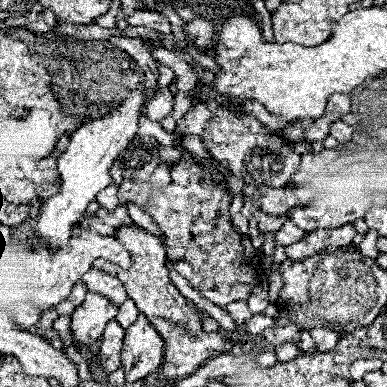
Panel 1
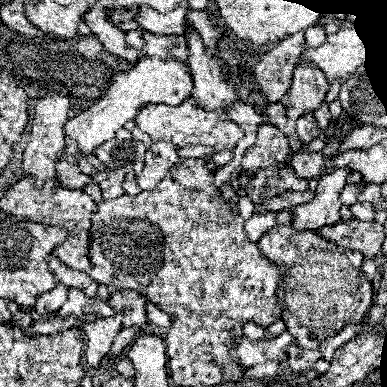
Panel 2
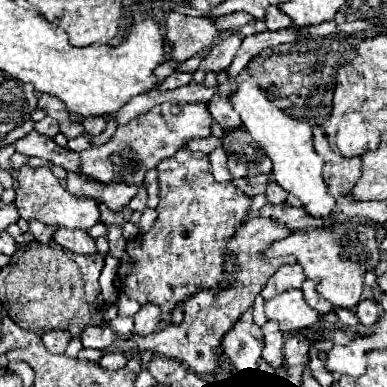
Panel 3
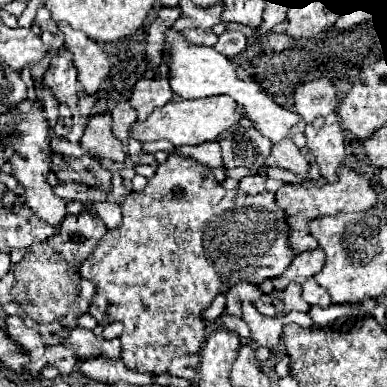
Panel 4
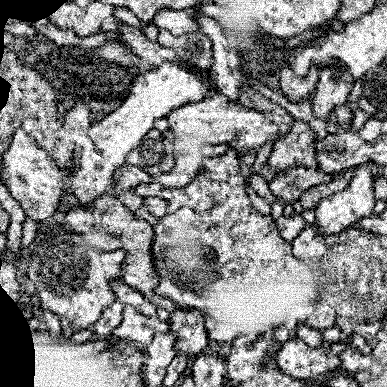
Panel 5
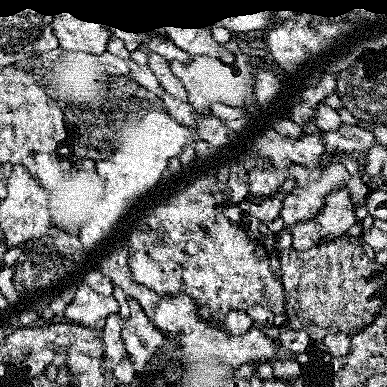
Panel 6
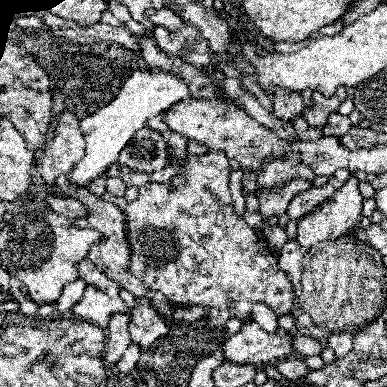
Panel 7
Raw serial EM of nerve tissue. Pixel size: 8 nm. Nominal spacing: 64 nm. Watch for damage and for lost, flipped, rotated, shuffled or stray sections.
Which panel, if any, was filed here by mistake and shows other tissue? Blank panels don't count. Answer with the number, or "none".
none

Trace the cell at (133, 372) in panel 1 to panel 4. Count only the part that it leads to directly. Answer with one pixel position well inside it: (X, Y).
(241, 292)

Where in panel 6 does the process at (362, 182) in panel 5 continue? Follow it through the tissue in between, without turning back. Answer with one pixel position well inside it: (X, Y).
(339, 216)

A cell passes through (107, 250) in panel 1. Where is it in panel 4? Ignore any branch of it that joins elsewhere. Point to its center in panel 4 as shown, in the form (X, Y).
(357, 247)

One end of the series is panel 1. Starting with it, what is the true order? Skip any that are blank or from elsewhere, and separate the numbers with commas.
1, 3, 6, 7, 5, 2, 4

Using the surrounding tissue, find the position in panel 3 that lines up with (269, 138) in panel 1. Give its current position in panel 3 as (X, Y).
(117, 138)

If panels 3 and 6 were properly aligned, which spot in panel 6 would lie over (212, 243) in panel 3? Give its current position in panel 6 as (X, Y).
(161, 234)

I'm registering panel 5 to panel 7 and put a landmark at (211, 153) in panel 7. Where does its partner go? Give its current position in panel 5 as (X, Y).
(221, 153)

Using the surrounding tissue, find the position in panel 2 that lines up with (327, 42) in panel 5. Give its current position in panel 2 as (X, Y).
(304, 52)

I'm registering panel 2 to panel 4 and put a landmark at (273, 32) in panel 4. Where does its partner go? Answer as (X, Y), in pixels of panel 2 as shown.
(94, 36)

